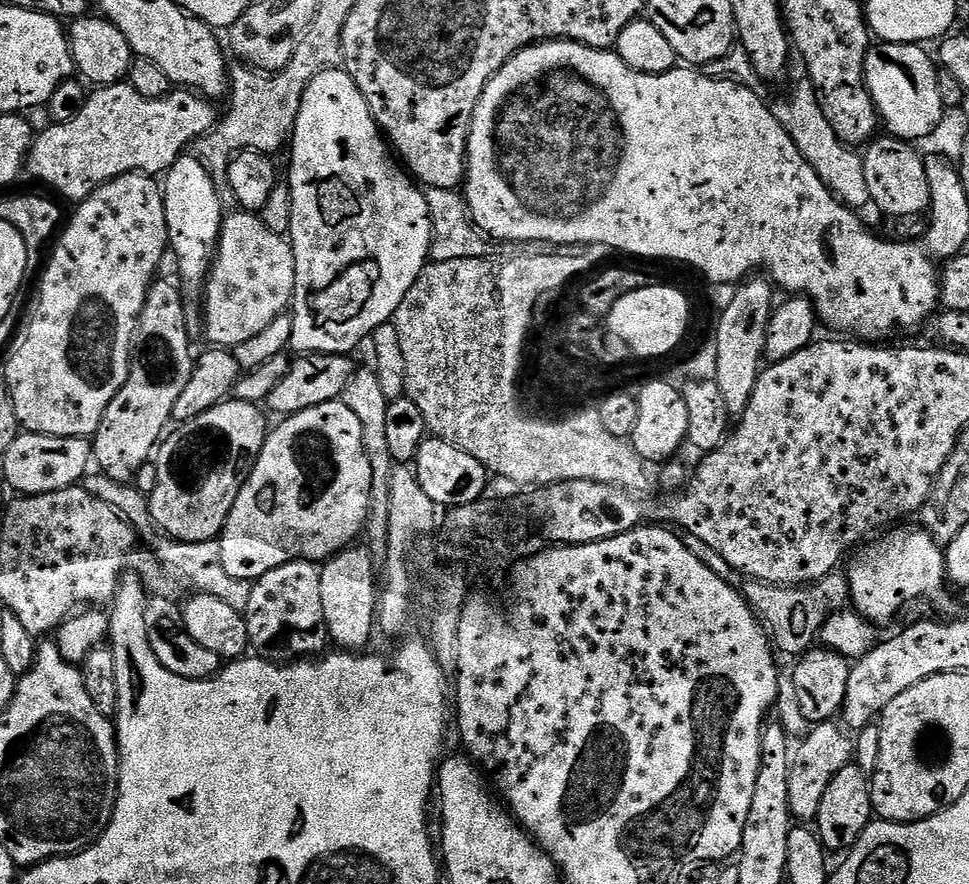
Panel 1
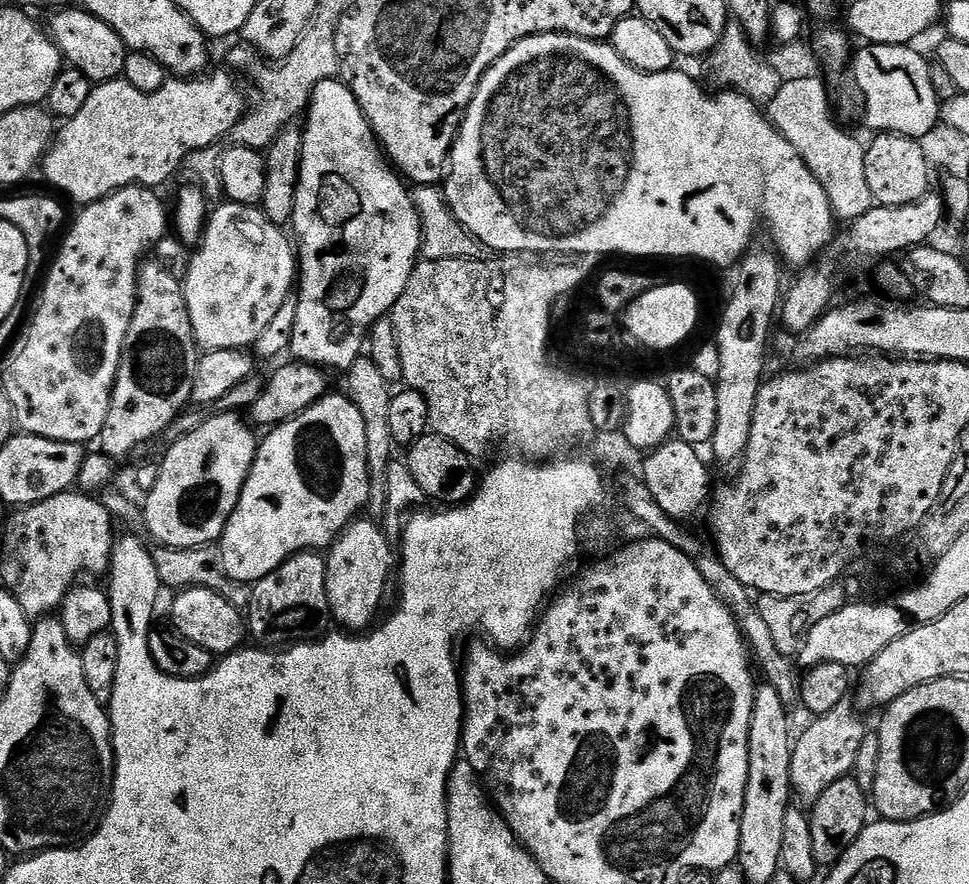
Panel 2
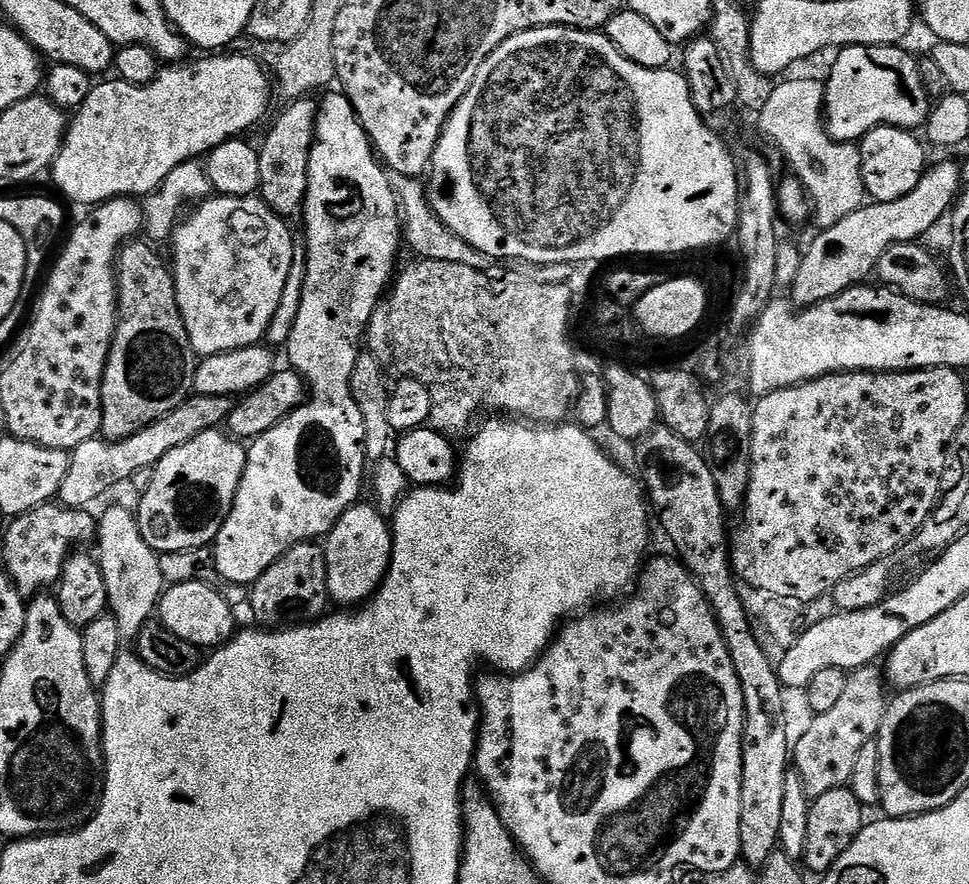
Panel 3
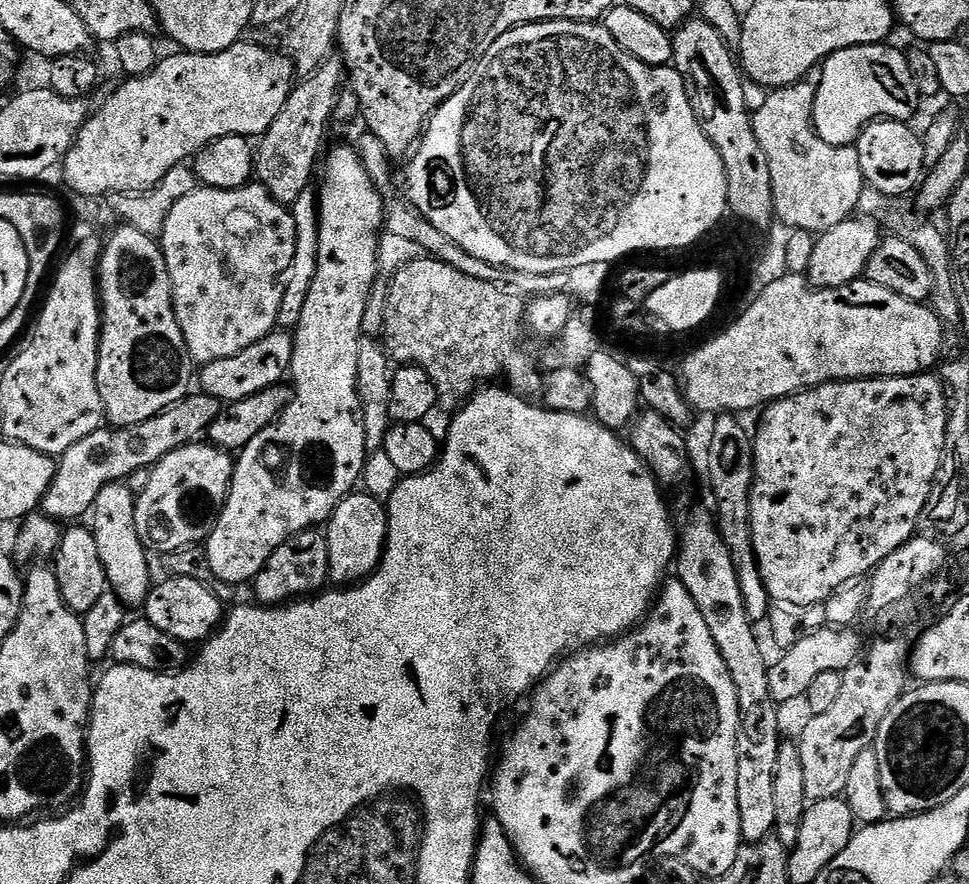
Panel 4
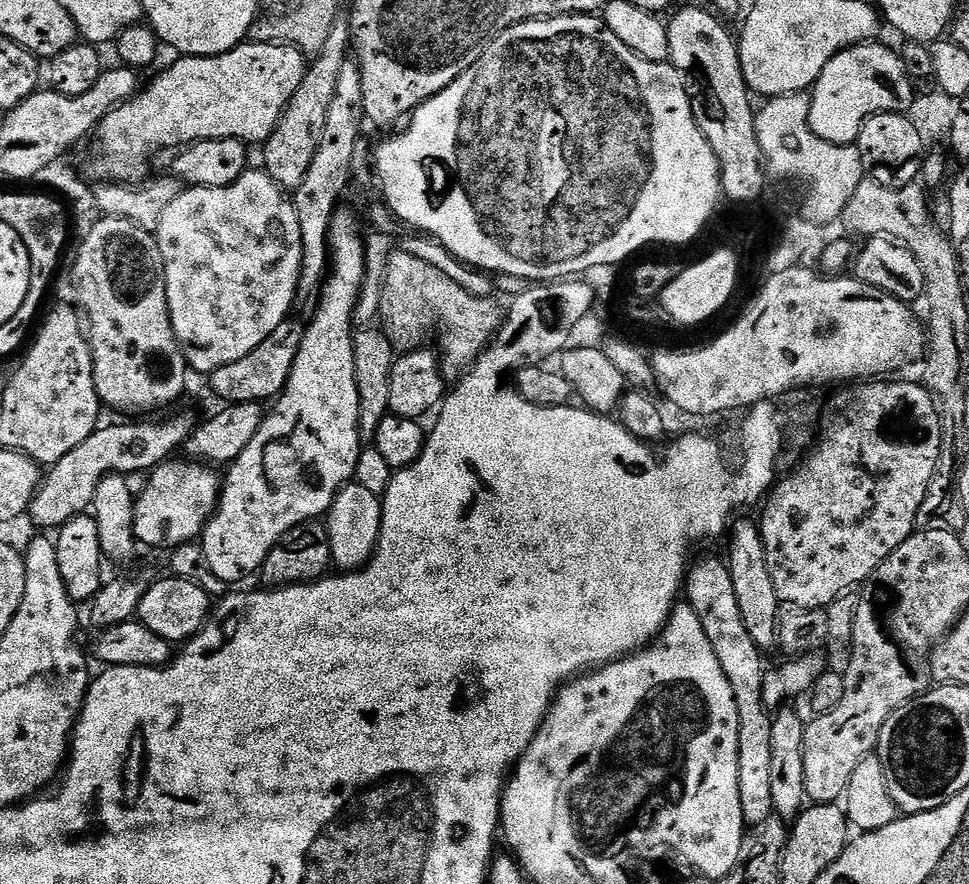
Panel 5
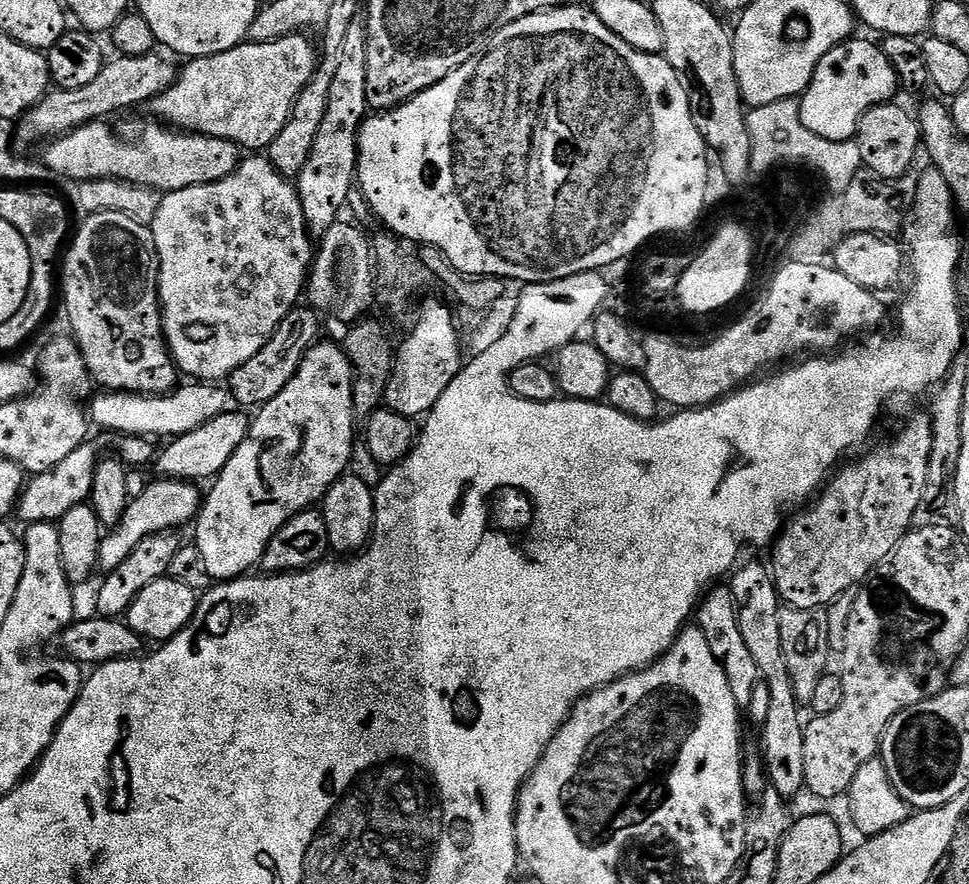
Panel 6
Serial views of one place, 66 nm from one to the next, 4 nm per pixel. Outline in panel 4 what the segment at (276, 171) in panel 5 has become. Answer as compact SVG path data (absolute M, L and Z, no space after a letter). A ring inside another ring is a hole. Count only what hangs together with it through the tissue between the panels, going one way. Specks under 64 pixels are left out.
M339 55L328 56L326 62L318 66L318 70L303 77L293 87L292 93L286 98L286 106L282 106L278 118L270 122L270 130L259 137L254 148L254 176L278 203L290 206L313 187L312 175L315 172L317 175L318 161L325 151L324 131L328 123L333 123L336 100L342 91L340 80L342 84L345 76L344 61Z

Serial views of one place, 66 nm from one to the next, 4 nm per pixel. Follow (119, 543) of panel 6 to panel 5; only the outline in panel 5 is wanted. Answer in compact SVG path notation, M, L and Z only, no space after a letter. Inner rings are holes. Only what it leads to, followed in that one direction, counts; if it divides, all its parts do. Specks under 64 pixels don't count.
M172 458L167 462L159 464L157 468L153 468L149 478L149 485L143 491L141 496L136 497L136 508L134 510L134 518L132 519L132 535L137 541L141 540L144 544L149 544L152 548L165 548L171 550L180 547L181 544L191 544L203 533L205 526L207 526L212 515L216 513L216 506L220 503L220 490L222 487L222 476L215 467L209 466L204 462L197 462L191 458L183 458L184 460L176 460L180 458Z

